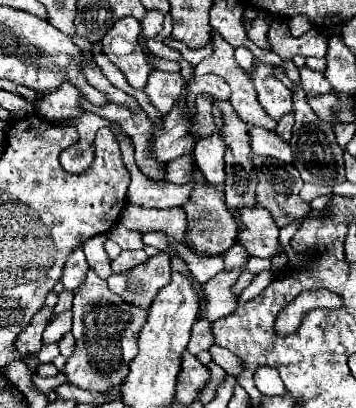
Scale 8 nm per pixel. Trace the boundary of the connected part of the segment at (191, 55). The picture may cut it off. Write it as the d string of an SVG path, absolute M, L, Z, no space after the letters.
M167 37L164 39L164 43L178 51L184 55L184 59L188 61L188 63L192 63L192 65L198 65L202 59L206 59L206 57L210 57L210 53L212 53L212 43L206 47L206 49L190 49L184 43L180 43L180 41L176 41L172 39L172 37Z

